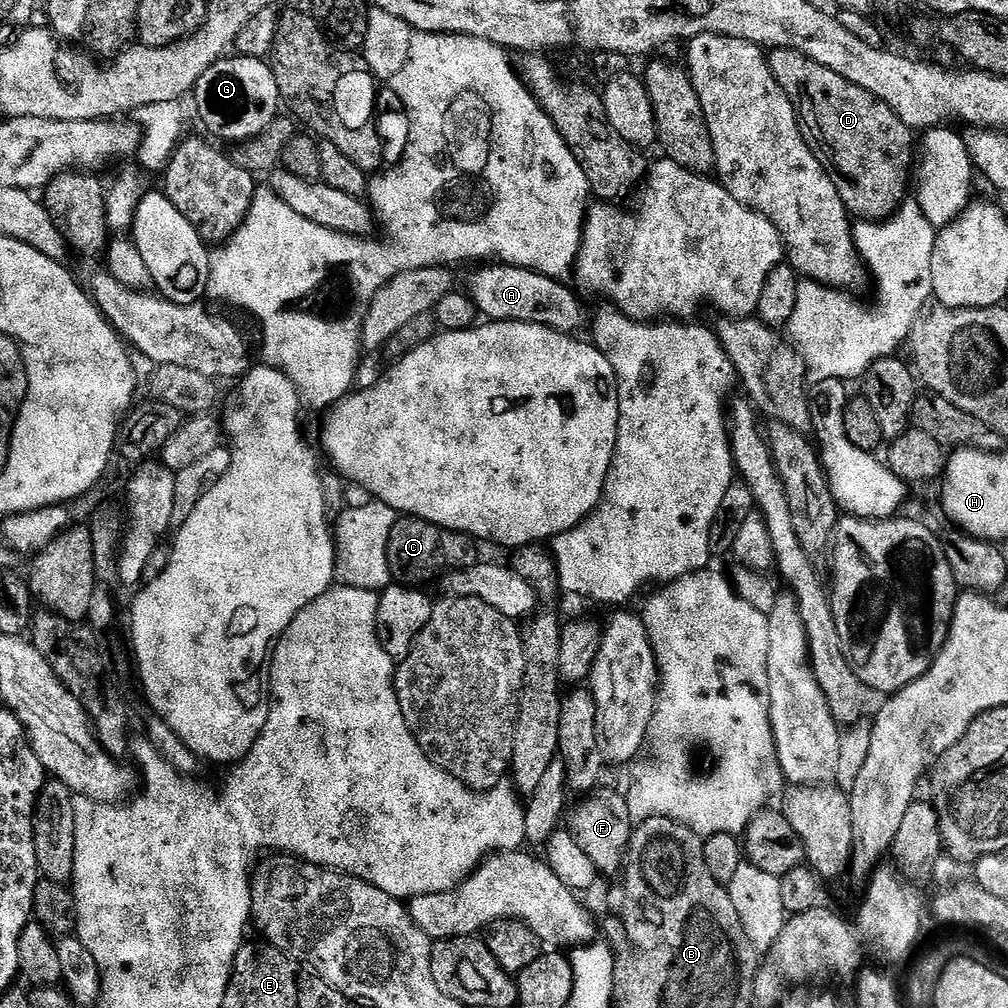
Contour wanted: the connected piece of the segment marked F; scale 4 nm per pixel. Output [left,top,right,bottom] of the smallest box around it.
[570,786,634,877]

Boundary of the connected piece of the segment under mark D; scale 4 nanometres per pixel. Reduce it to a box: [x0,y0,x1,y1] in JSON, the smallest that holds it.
[767,48,914,219]

